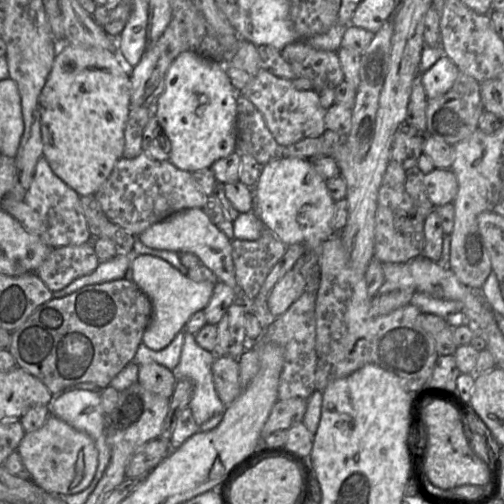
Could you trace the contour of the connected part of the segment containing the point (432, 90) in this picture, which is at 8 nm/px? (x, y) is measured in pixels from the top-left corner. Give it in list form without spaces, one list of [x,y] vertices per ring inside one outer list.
[[[445,54],[422,73],[421,82],[428,100],[445,94],[452,87],[459,73],[457,66]]]

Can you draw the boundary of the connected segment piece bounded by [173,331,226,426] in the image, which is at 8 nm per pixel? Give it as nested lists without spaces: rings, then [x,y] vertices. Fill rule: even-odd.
[[[185,331],[180,361],[173,370],[177,379],[189,379],[194,385],[189,408],[198,426],[218,413],[224,413],[226,406],[220,400],[215,387],[212,364],[216,355],[201,348],[194,334]]]

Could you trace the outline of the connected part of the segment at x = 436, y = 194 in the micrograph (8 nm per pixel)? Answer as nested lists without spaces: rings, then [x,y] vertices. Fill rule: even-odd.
[[[434,168],[422,176],[422,181],[435,207],[453,203],[458,193],[458,181],[452,169]]]

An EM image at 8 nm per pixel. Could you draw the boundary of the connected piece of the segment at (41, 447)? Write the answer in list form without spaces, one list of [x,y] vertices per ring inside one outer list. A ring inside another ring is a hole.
[[[53,414],[48,416],[41,428],[26,432],[16,451],[36,485],[46,493],[62,497],[85,490],[98,465],[98,449],[94,440]]]

